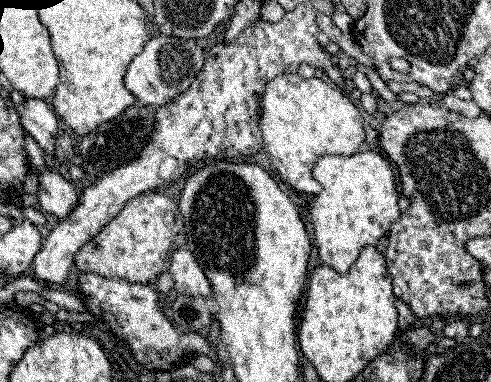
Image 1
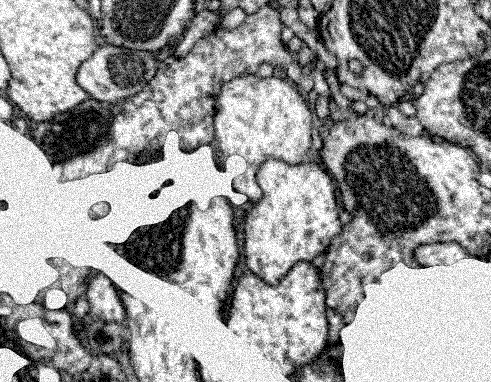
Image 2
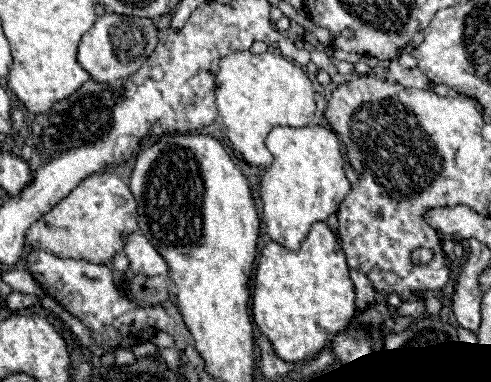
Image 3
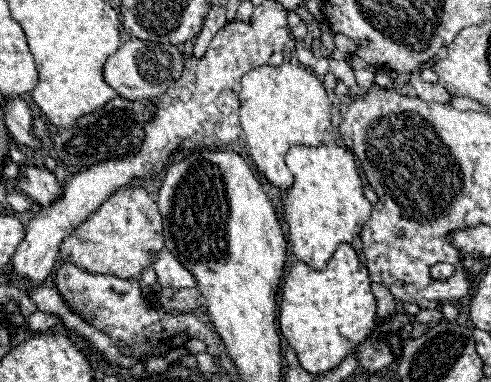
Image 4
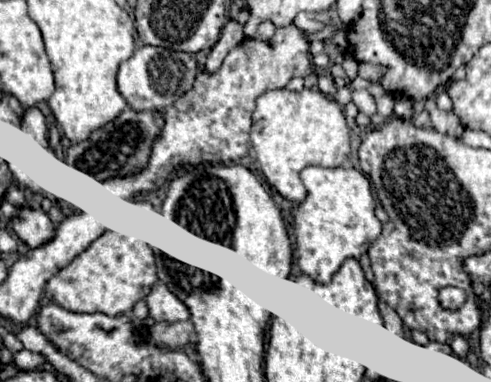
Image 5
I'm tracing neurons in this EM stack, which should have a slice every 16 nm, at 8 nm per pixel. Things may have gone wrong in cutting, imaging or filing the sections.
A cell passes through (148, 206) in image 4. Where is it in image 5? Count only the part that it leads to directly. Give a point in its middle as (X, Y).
(114, 274)

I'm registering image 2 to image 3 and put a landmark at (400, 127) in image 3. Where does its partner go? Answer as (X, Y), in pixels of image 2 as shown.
(395, 170)

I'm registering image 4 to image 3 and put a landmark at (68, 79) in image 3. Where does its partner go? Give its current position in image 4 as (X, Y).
(93, 95)

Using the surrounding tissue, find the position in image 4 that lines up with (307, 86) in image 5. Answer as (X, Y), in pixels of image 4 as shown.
(286, 60)

